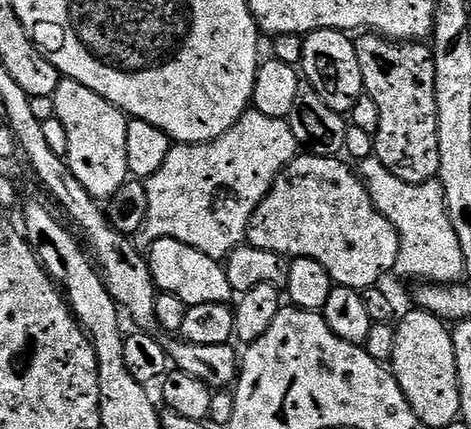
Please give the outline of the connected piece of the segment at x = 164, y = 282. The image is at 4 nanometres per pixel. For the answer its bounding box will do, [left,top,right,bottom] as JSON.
[146,235,234,303]

